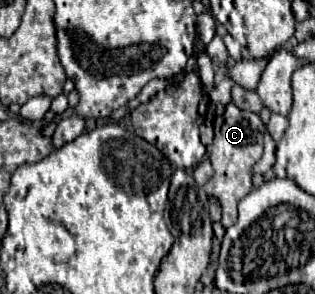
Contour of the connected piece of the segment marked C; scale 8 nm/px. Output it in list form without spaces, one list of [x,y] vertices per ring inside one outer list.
[[[228,104],[224,114],[214,122],[214,142],[210,146],[210,162],[214,168],[212,178],[202,186],[206,194],[218,198],[222,206],[222,226],[230,228],[236,218],[238,202],[252,190],[252,164],[262,158],[264,144],[264,124],[258,114],[250,110],[240,110],[236,104]]]

